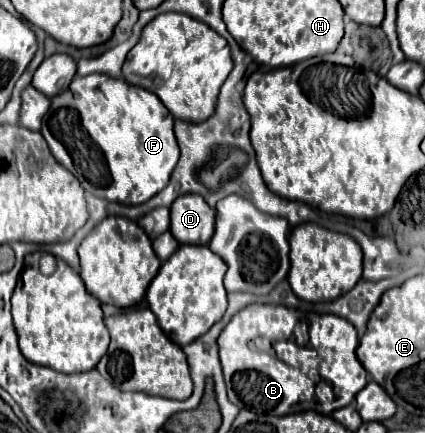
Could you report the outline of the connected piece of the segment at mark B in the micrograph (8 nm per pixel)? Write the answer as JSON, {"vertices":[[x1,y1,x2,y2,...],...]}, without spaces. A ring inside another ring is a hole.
{"vertices":[[266,303,248,305,224,327,218,347,228,399,256,413,320,411,330,415,352,403,354,395,368,383,368,373,356,359,356,329,330,313,306,313]]}

